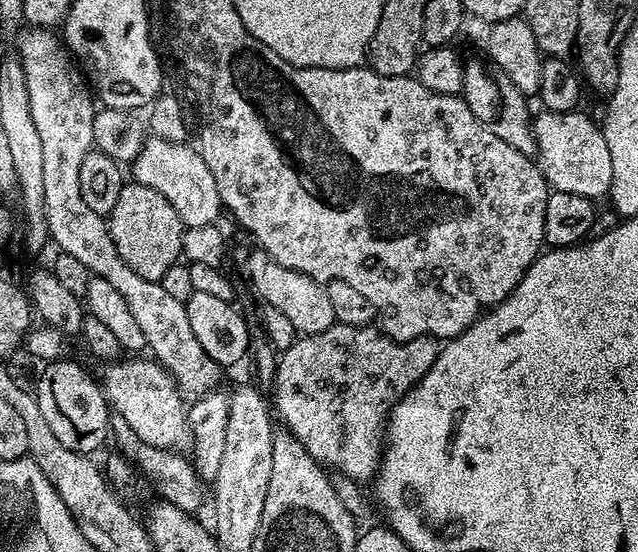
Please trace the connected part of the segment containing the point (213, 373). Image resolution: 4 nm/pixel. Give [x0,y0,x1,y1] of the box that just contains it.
[17,28,223,396]

